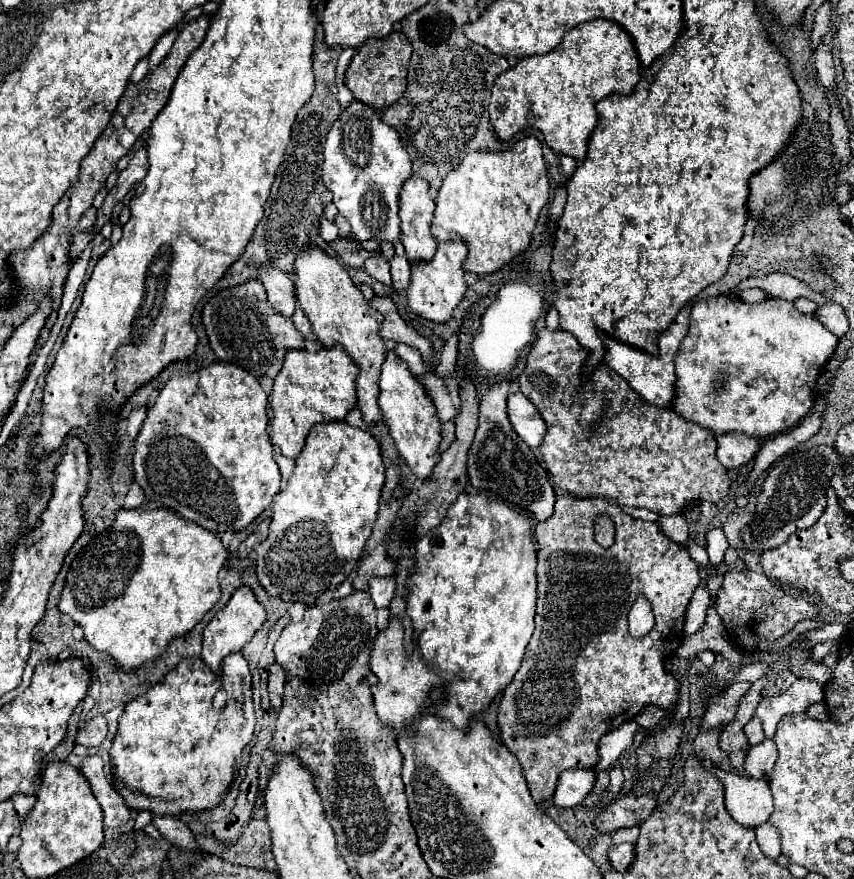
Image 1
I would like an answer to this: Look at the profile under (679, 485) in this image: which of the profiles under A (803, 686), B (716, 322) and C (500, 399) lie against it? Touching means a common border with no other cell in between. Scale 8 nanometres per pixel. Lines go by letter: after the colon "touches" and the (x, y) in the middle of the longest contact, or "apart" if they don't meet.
A: apart
B: touches (693, 421)
C: touches (548, 478)

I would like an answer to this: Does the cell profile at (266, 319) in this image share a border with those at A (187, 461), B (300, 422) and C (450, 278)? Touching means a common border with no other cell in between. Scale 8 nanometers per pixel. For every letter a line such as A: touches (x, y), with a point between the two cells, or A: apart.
A: touches (239, 366)
B: touches (284, 357)
C: apart

